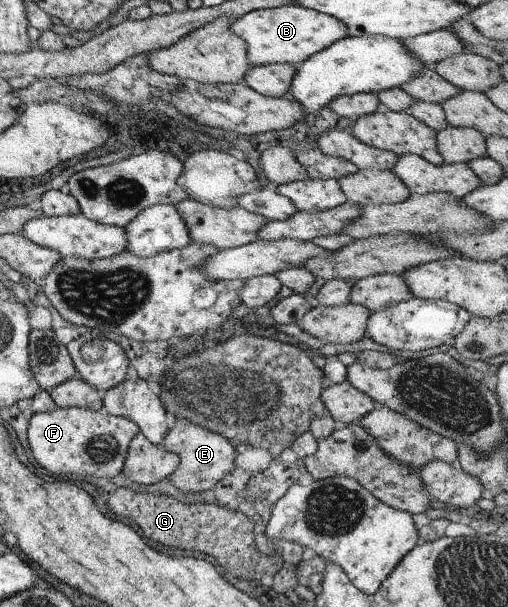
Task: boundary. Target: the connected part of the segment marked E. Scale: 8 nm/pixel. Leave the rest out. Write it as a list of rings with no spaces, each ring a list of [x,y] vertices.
[[[183,418],[177,419],[175,426],[168,430],[163,446],[169,452],[175,452],[179,456],[180,464],[169,479],[177,490],[185,494],[211,490],[225,474],[233,472],[236,468],[235,464],[239,462],[233,456],[233,448],[230,447],[229,440],[217,435],[217,432],[197,426]]]

